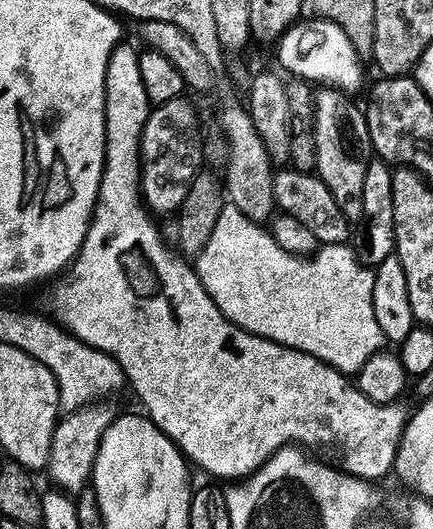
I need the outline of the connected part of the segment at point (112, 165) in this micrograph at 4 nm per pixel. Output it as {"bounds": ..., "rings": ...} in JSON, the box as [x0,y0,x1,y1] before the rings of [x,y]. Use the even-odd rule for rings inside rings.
{"bounds":[50,44,408,480],"rings":[[[120,44],[113,48],[105,68],[105,140],[107,143],[105,144],[105,156],[103,157],[103,175],[97,192],[95,211],[91,217],[85,240],[79,249],[79,255],[71,261],[65,277],[59,280],[64,280],[64,282],[56,281],[54,283],[56,286],[51,290],[52,312],[50,311],[50,313],[53,315],[54,321],[64,327],[67,333],[79,338],[85,344],[99,349],[115,360],[123,370],[126,385],[128,387],[131,385],[132,392],[139,397],[140,404],[144,406],[142,409],[145,411],[146,417],[151,419],[151,423],[170,436],[188,463],[195,465],[196,462],[205,473],[212,474],[215,478],[243,480],[239,478],[249,477],[254,470],[261,469],[260,471],[262,471],[268,465],[269,459],[282,446],[288,444],[298,444],[300,447],[314,452],[320,459],[326,460],[330,465],[342,470],[345,474],[352,474],[355,478],[376,480],[375,478],[383,478],[386,474],[390,475],[393,470],[392,466],[399,438],[402,436],[403,428],[408,422],[408,411],[403,411],[399,404],[379,406],[376,402],[364,396],[354,381],[348,380],[340,370],[334,370],[329,364],[317,360],[317,356],[309,356],[305,352],[282,346],[268,338],[250,334],[249,331],[243,330],[237,324],[230,322],[219,311],[217,304],[213,304],[209,292],[205,292],[201,280],[195,275],[194,265],[184,255],[176,252],[172,247],[171,251],[163,243],[163,238],[159,235],[158,228],[155,227],[156,219],[144,206],[143,196],[139,188],[139,141],[143,135],[147,118],[151,115],[153,104],[149,100],[149,96],[145,96],[145,84],[141,81],[140,51],[127,45]]]}

